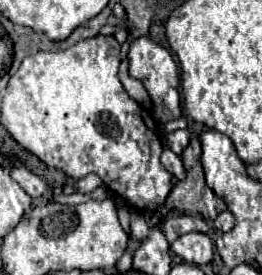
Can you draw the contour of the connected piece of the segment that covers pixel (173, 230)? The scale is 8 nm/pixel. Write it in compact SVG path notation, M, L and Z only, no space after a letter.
M188 215L161 220L161 226L163 226L163 232L169 242L175 242L179 236L189 232L208 232L208 225L202 218Z

